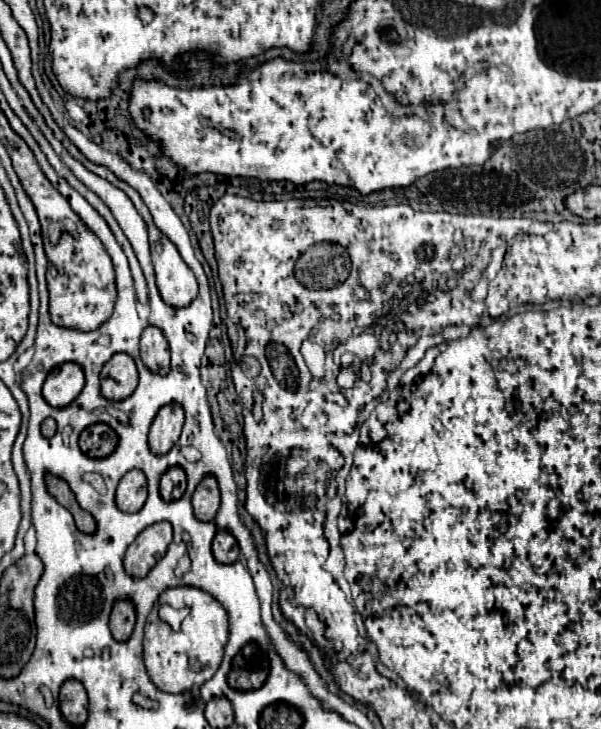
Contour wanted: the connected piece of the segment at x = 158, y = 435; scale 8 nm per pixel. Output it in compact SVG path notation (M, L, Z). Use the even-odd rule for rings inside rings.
M171 402L171 404L165 404L153 424L151 424L151 430L149 430L149 446L155 454L165 454L169 452L175 442L179 440L181 436L181 428L183 428L183 422L185 422L185 412L183 412L183 406L177 404L177 402Z

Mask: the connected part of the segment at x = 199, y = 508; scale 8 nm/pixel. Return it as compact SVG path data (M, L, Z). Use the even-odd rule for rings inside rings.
M207 474L193 494L193 510L199 520L213 520L221 502L219 484L213 474Z

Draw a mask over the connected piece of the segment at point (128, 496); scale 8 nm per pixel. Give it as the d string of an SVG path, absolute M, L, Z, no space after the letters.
M129 470L115 494L115 502L123 512L139 512L147 500L147 478L141 470Z

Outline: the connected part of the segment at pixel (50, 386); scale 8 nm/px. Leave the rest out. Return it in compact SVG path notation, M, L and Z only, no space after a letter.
M65 362L49 372L43 384L43 398L51 406L61 408L71 404L79 396L83 386L85 386L83 368L75 362Z

